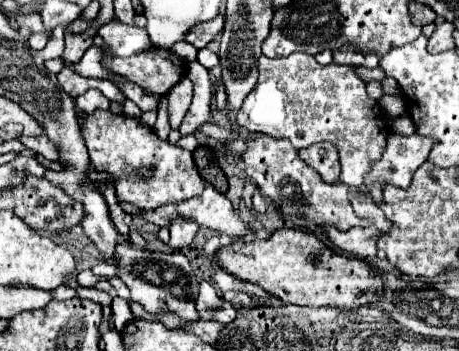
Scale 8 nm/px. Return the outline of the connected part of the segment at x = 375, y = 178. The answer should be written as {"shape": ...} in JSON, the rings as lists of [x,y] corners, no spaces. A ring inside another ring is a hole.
{"shape":[[[391,132],[387,138],[387,148],[385,148],[381,160],[373,164],[373,168],[367,176],[365,188],[355,190],[355,192],[365,192],[375,182],[385,186],[387,180],[389,180],[389,184],[407,188],[411,184],[415,170],[427,160],[431,146],[433,146],[433,142],[427,136],[421,136],[421,134],[401,136],[401,134]]]}

